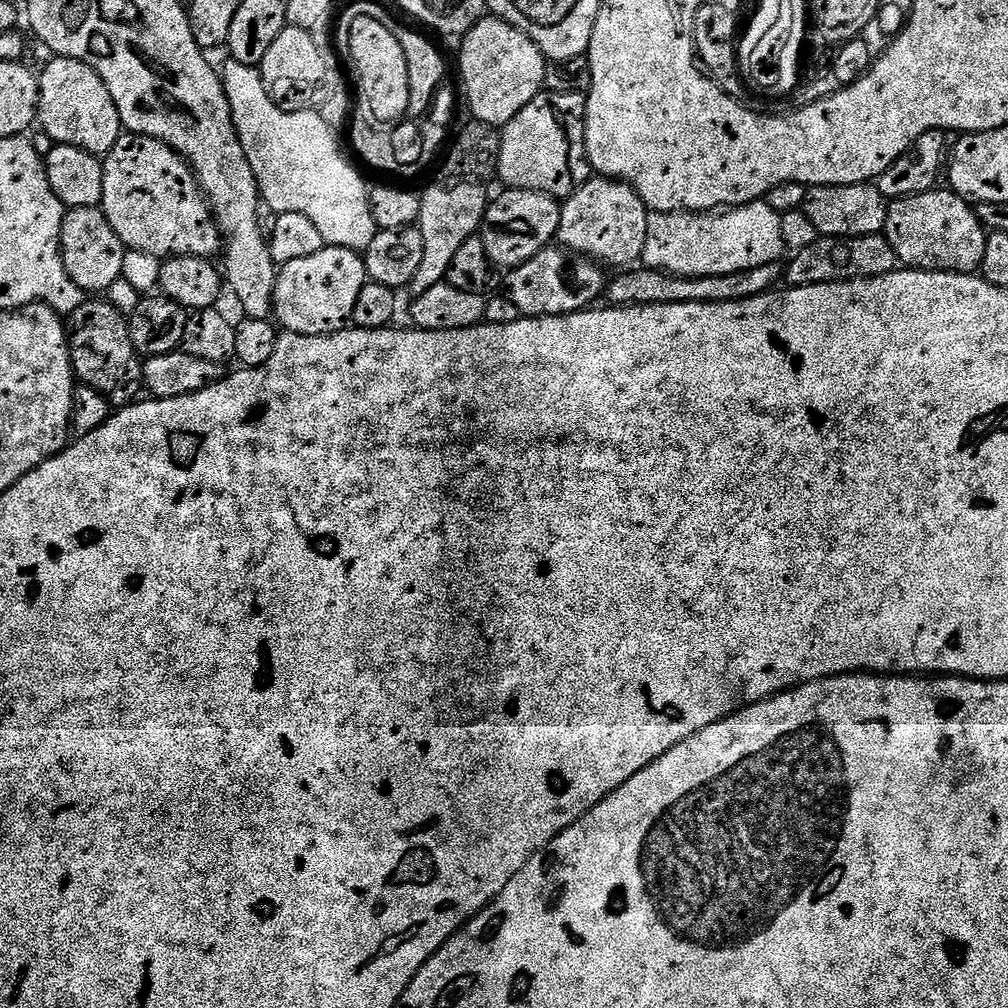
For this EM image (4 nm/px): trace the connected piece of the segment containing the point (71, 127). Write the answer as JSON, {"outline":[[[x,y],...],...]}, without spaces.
{"outline":[[[56,56],[39,73],[40,107],[39,127],[44,127],[46,135],[56,144],[74,146],[86,150],[91,156],[101,158],[120,141],[122,125],[120,115],[102,82],[93,68],[65,56]]]}

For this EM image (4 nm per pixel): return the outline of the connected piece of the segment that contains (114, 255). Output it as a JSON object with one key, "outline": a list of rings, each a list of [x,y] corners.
{"outline":[[[99,207],[73,208],[65,211],[60,235],[60,257],[66,274],[85,294],[104,294],[115,280],[121,279],[124,272],[123,242],[114,234],[110,222]]]}

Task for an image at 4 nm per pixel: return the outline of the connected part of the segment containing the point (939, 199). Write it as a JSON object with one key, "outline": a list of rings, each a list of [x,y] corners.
{"outline":[[[936,188],[933,192],[920,190],[915,194],[901,195],[901,200],[893,199],[888,205],[888,217],[882,234],[890,242],[890,246],[896,252],[896,259],[901,265],[919,268],[922,272],[975,273],[986,254],[988,241],[986,229],[980,223],[969,201],[963,200],[957,192],[944,188]]]}

